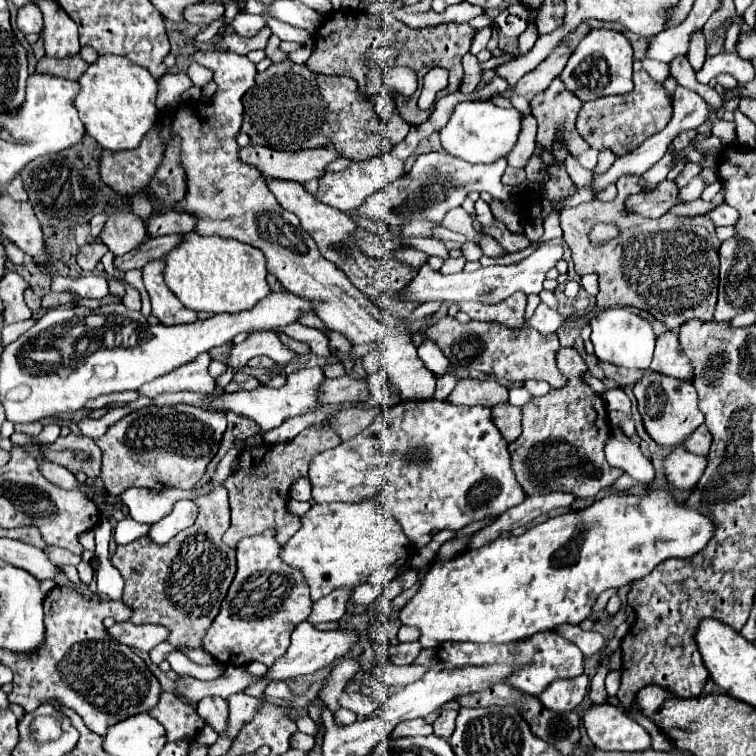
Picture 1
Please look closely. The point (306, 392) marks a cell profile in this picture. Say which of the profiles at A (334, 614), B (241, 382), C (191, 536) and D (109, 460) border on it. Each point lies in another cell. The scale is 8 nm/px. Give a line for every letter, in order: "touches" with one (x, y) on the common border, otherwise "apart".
A: apart
B: touches (240, 389)
C: apart
D: touches (216, 412)

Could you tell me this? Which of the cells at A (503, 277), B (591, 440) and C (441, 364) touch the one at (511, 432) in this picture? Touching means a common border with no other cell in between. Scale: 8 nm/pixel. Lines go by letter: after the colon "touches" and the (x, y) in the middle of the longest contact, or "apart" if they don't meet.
A: apart
B: touches (521, 427)
C: apart

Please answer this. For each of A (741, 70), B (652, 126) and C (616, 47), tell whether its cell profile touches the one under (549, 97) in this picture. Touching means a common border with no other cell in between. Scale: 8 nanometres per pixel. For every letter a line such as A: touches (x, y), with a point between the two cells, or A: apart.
A: apart
B: touches (577, 128)
C: touches (569, 90)

